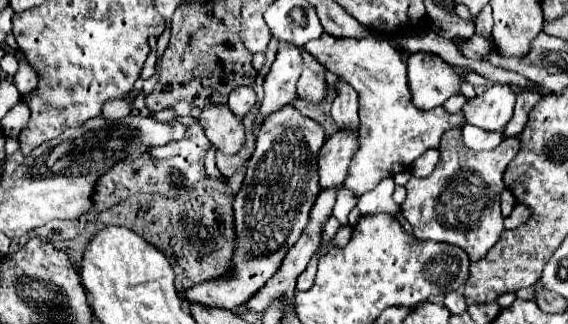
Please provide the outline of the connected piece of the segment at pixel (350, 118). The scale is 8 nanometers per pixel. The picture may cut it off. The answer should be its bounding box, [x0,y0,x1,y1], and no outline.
[331,80,359,130]

